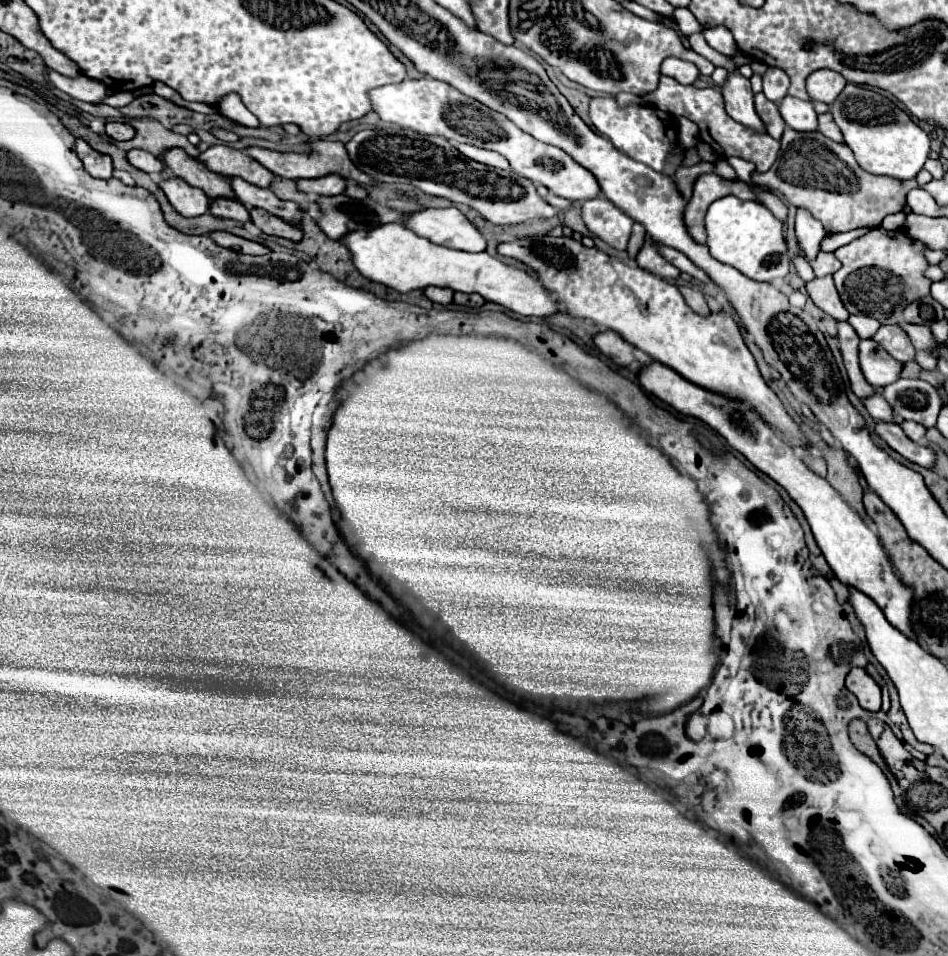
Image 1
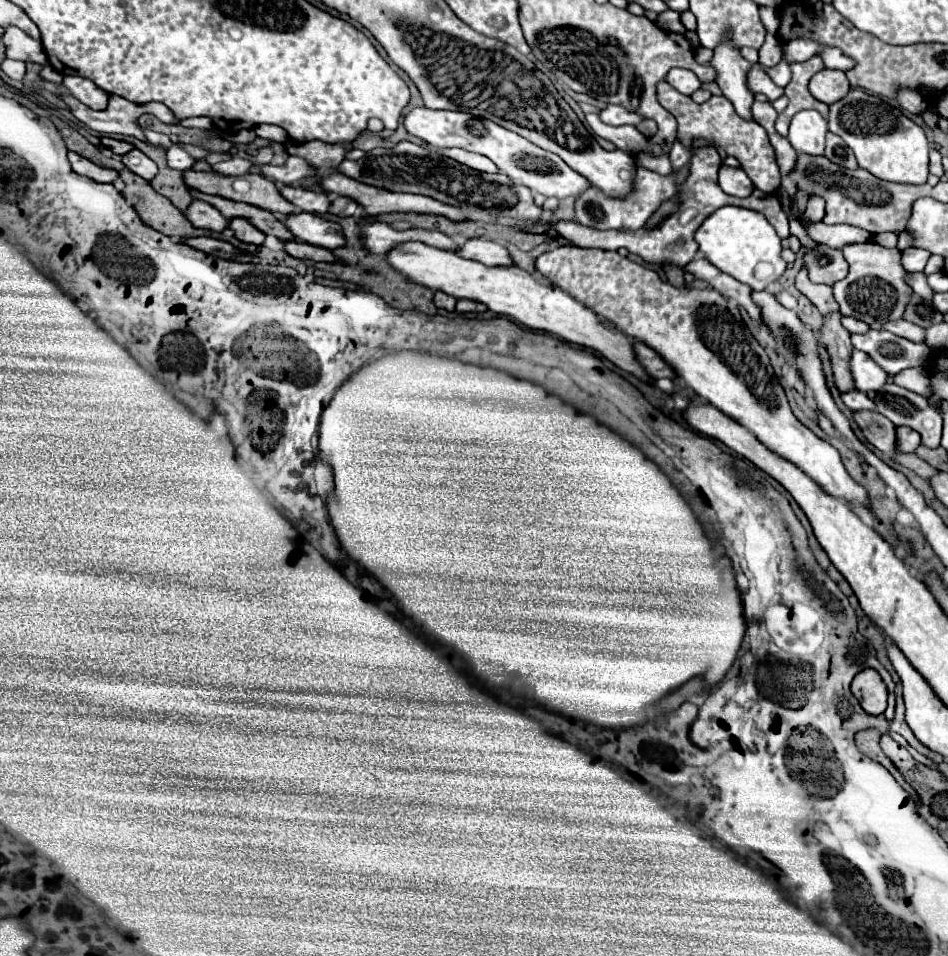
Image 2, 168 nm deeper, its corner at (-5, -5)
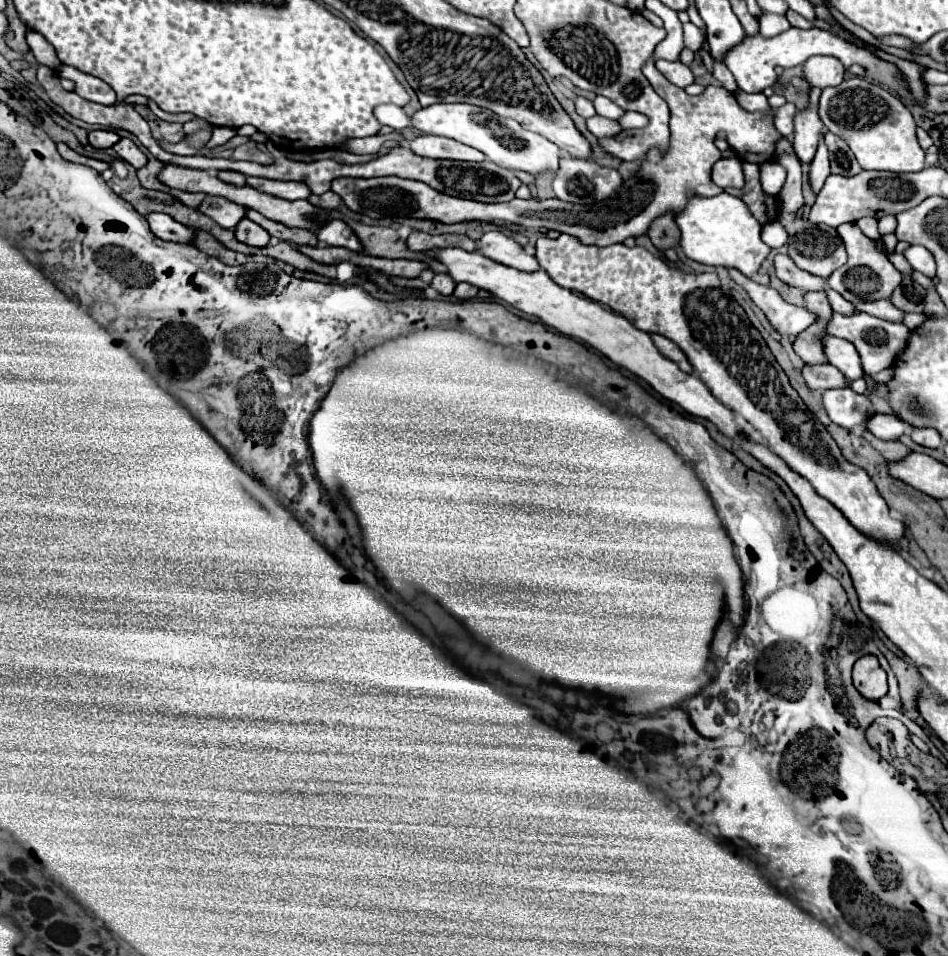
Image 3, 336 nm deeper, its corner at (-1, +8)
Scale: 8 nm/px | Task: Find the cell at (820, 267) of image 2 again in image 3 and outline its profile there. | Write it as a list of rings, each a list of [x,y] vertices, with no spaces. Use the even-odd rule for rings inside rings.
[[[781,212],[777,218],[785,232],[789,234],[789,242],[787,242],[787,254],[793,258],[793,262],[809,272],[815,274],[819,278],[829,278],[837,268],[841,268],[847,262],[847,254],[845,254],[845,246],[841,236],[837,234],[835,228],[831,226],[819,226],[819,224],[811,224],[805,218],[799,218],[797,214],[789,214],[789,212]]]

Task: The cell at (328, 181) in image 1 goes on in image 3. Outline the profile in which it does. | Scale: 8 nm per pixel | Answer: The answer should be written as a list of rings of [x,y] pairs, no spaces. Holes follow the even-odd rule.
[[[247,178],[245,180],[247,186],[269,194],[269,196],[277,196],[283,200],[301,200],[307,198],[311,192],[307,192],[307,186],[295,186],[295,182],[271,182],[267,178]]]

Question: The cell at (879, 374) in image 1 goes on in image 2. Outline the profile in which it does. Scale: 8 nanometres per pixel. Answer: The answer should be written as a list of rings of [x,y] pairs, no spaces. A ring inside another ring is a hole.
[[[853,351],[851,373],[855,379],[855,387],[863,393],[879,391],[889,379],[889,375],[863,351]]]

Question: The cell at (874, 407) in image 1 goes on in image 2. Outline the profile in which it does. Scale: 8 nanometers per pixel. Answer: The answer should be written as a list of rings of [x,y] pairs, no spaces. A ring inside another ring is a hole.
[[[849,391],[849,393],[843,393],[843,401],[845,405],[851,409],[851,411],[875,411],[875,403],[861,391]]]

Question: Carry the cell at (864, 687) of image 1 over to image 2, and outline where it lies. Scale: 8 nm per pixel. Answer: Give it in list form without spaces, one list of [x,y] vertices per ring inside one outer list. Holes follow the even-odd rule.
[[[863,669],[851,683],[851,693],[871,715],[881,715],[887,707],[887,687],[875,669]]]

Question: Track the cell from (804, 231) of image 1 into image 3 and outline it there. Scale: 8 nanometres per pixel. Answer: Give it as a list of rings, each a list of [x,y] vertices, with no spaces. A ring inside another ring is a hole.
[[[821,136],[819,148],[817,148],[817,154],[811,162],[811,172],[809,172],[811,186],[813,186],[815,192],[819,192],[823,188],[823,182],[825,182],[827,176],[829,176],[829,158],[827,158],[827,146],[825,146],[823,136]]]

